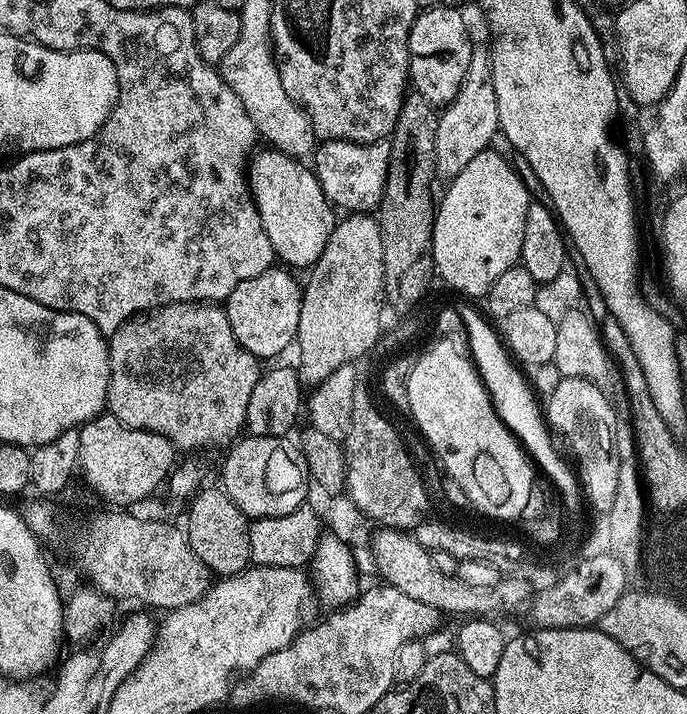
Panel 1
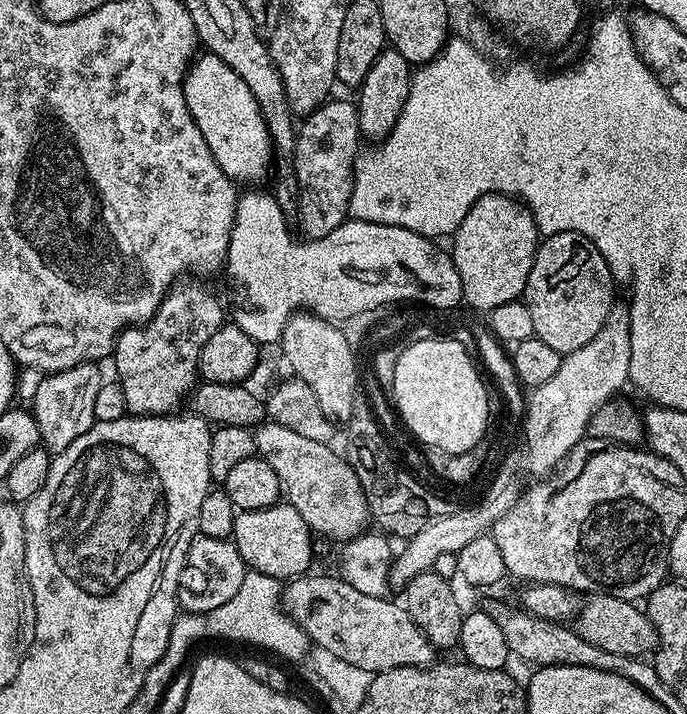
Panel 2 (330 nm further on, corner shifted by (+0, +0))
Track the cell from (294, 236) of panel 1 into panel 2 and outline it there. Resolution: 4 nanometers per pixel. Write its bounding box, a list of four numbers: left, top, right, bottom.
[184,51,273,186]

